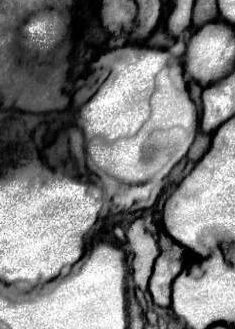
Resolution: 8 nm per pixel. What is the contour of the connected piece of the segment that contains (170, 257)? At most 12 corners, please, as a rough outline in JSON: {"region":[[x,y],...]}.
{"region":[[160,231],[148,291],[158,307],[170,307],[170,285],[188,251]]}

